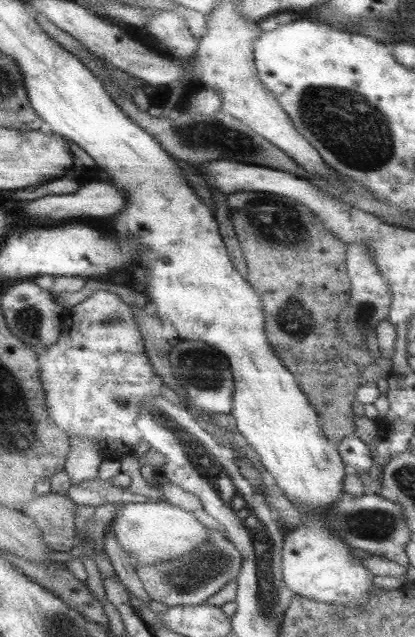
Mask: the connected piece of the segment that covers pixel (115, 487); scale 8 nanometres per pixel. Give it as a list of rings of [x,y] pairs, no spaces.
[[[93,478],[69,486],[65,495],[79,506],[93,506],[104,503],[123,504],[129,501],[147,501],[143,495],[133,494],[119,484],[114,484],[112,478]]]

